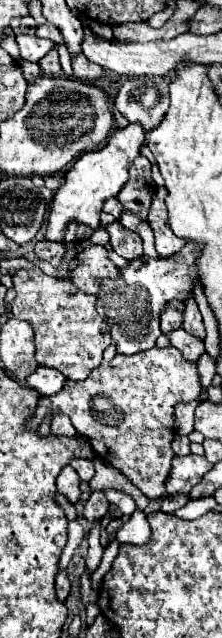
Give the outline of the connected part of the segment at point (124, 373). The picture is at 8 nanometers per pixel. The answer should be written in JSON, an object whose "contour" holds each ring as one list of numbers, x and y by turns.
{"contour":[[172,346,168,348,152,348,146,352,138,352,134,356,114,356,110,362,102,362,98,368,90,372,90,376,82,382,66,380,64,388,56,396,46,396,38,402,36,412,24,422,24,428,38,428,46,416,66,414,74,428,90,440,94,452,118,468,136,488,142,490,148,498,162,498,164,496,164,480,168,478,168,468,172,466,174,452,170,442,174,438,174,406,178,402,196,400,202,392,196,362,184,360,180,352]]}

